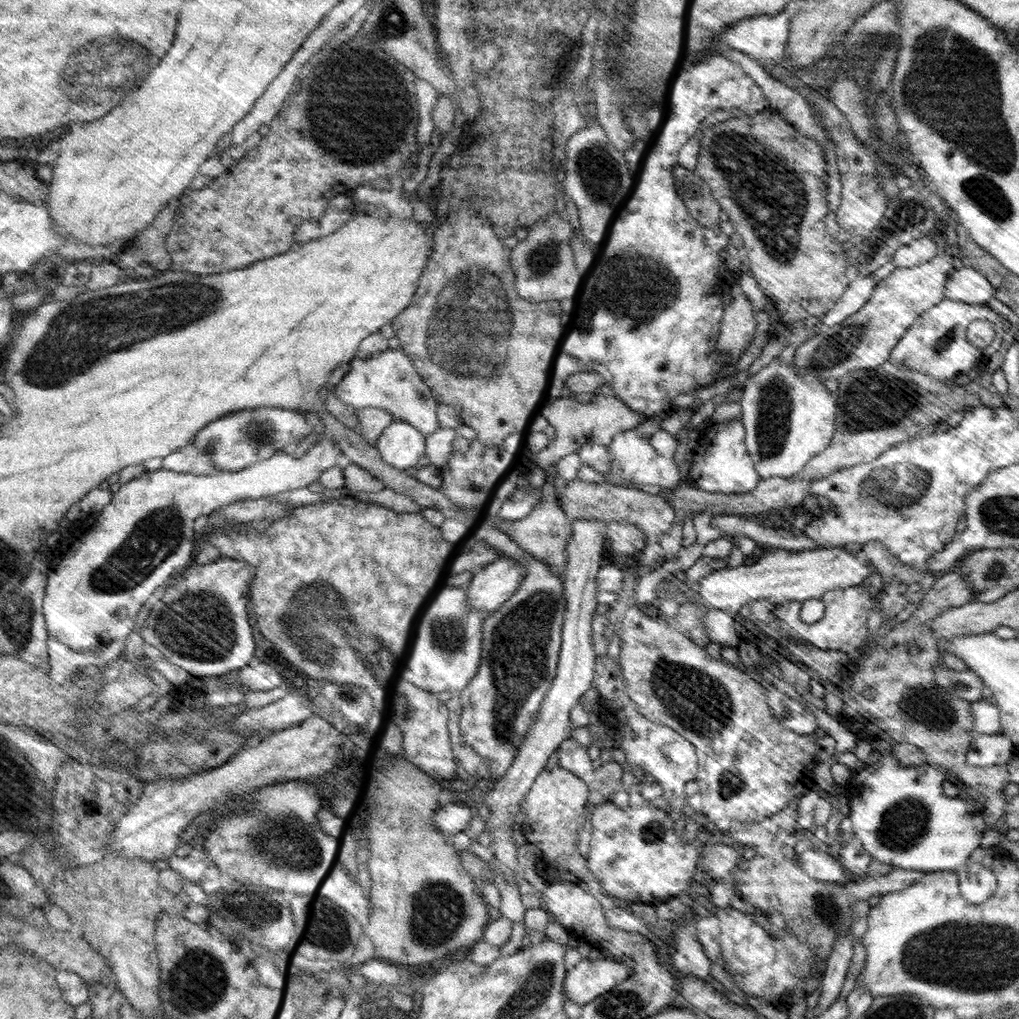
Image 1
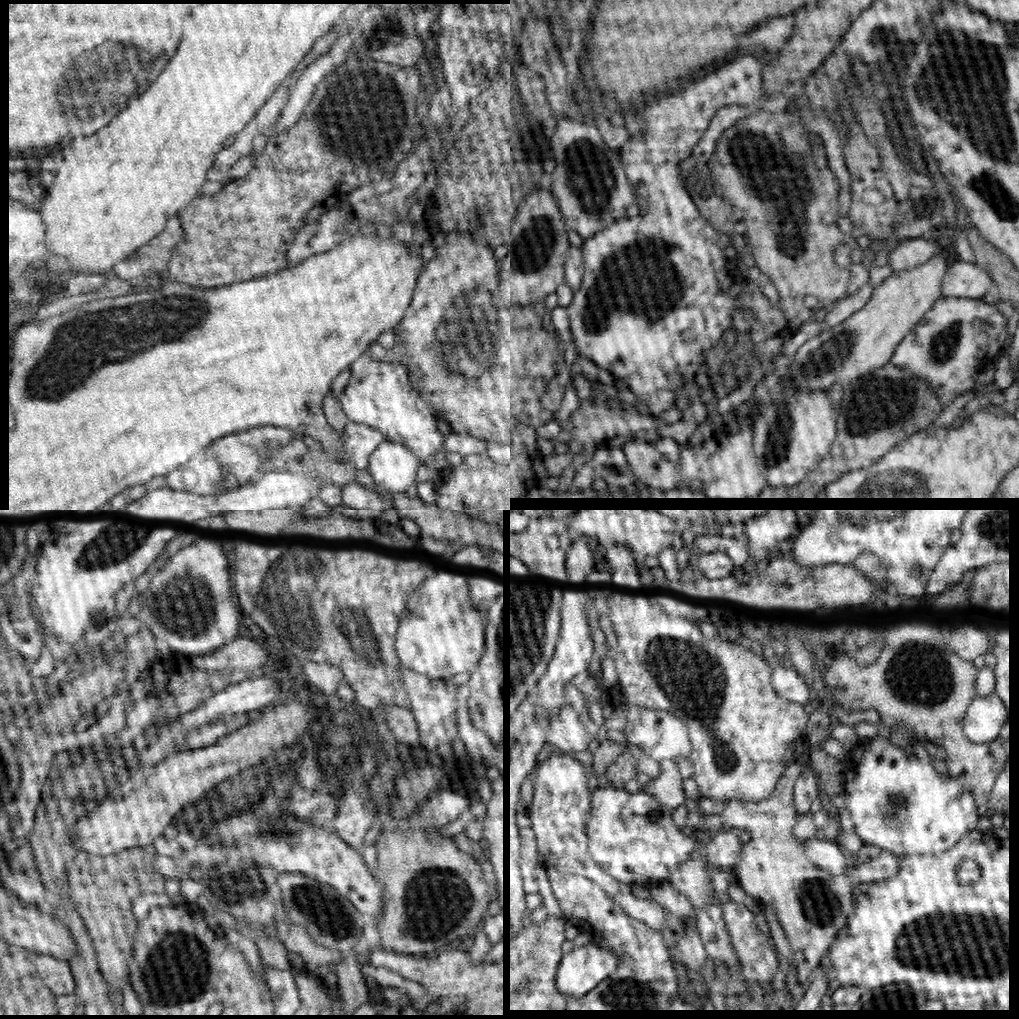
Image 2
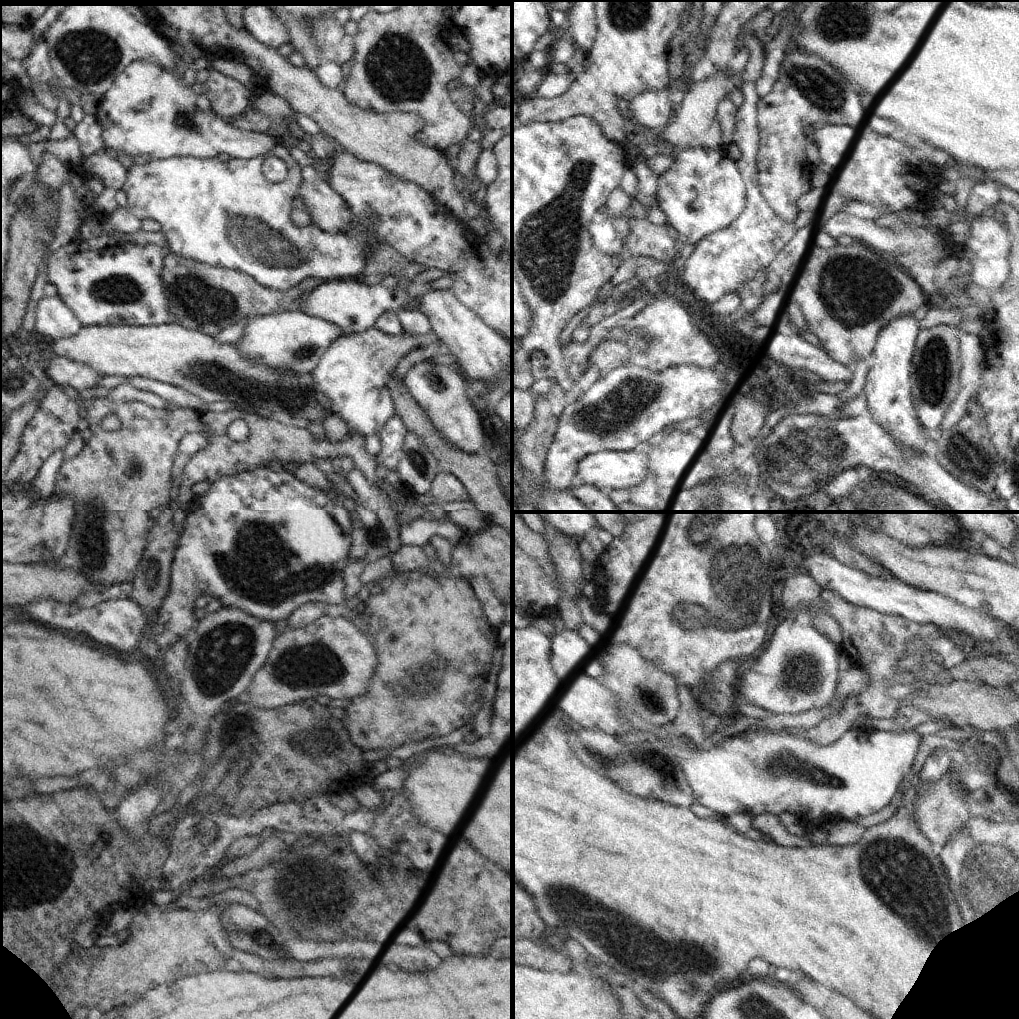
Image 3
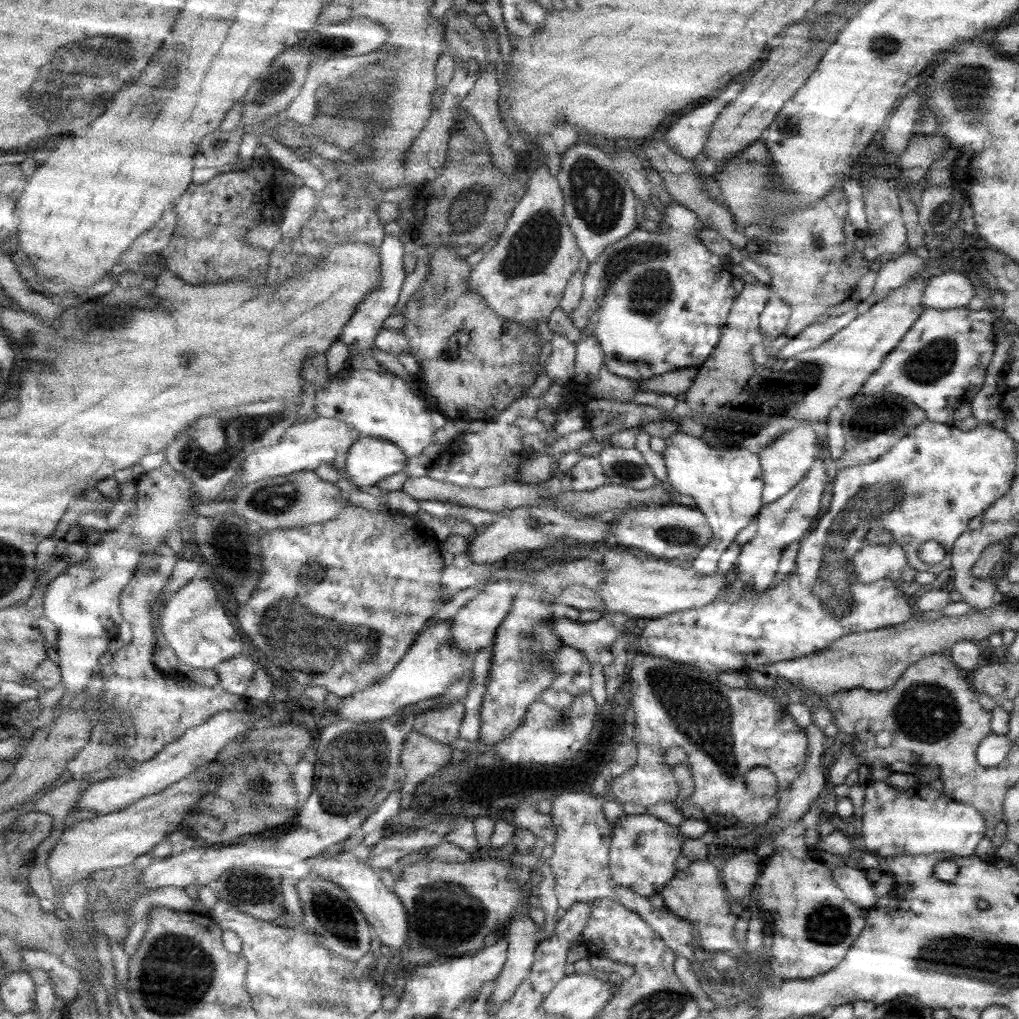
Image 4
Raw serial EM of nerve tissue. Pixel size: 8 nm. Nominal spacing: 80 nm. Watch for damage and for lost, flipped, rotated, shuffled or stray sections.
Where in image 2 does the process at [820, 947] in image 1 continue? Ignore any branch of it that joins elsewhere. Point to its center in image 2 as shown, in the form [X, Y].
[811, 906]

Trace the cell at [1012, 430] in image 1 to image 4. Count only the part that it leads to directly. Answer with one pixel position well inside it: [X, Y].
[928, 486]

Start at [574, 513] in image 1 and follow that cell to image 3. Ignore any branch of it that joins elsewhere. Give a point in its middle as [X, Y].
[441, 392]

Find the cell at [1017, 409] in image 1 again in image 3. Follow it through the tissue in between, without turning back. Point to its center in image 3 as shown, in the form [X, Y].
[113, 174]

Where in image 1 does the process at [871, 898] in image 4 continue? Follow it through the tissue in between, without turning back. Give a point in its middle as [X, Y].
[817, 865]

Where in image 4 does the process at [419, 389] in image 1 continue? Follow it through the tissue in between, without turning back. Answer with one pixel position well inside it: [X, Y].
[378, 404]

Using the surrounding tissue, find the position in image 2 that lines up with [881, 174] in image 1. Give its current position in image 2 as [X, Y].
[889, 169]

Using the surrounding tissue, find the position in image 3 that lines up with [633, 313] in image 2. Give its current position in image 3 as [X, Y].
[293, 546]

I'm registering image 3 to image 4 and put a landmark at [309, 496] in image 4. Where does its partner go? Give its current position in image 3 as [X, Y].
[618, 665]

